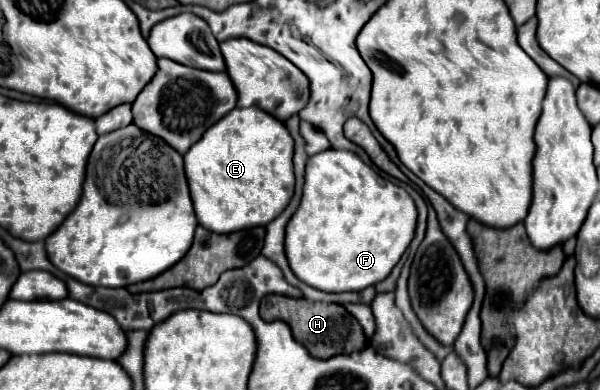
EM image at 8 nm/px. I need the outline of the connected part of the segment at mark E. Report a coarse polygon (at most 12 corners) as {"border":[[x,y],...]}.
{"border":[[256,106],[184,154],[198,224],[272,222],[294,140]]}

